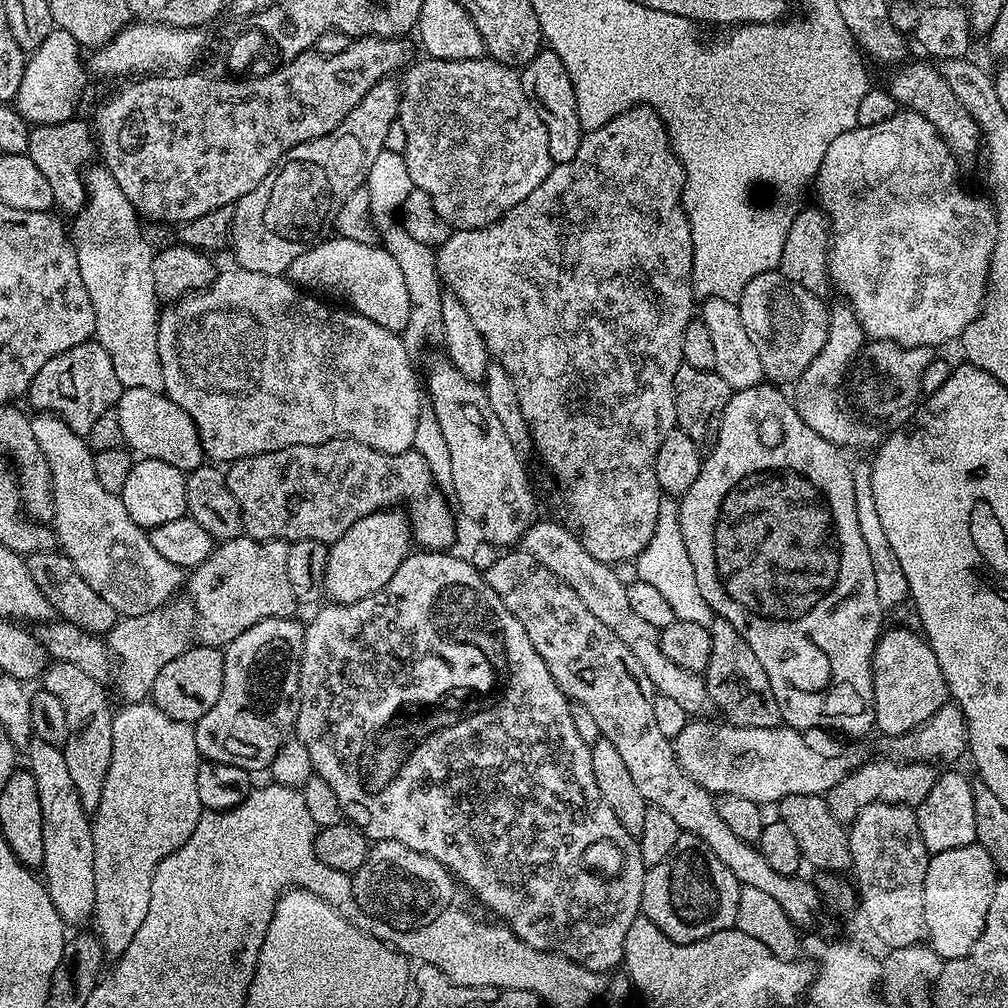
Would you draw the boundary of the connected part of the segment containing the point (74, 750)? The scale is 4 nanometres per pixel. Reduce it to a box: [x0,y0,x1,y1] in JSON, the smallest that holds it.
[42,662,114,814]

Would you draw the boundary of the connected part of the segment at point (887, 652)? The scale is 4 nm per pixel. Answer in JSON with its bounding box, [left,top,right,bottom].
[872,627,950,734]

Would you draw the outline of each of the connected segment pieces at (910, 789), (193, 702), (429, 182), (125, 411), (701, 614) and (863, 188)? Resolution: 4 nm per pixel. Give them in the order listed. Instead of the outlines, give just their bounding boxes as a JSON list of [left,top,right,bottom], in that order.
[[826,758,938,825],[151,644,224,725],[398,58,553,229],[116,387,204,474],[635,495,714,627],[814,110,996,348]]

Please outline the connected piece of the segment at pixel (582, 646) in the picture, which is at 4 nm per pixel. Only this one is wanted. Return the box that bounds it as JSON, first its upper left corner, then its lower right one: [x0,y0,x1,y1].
[482,550,822,930]

